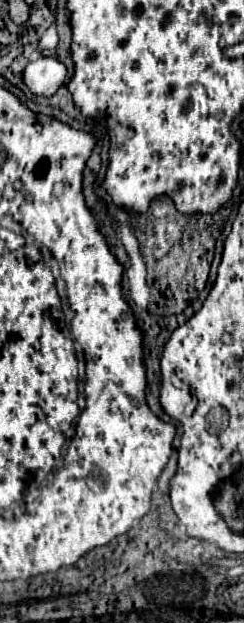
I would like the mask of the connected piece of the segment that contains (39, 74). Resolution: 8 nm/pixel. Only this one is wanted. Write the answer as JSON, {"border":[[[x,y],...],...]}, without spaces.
{"border":[[[37,58],[23,70],[23,82],[35,96],[53,96],[65,82],[67,70],[55,58]]]}

